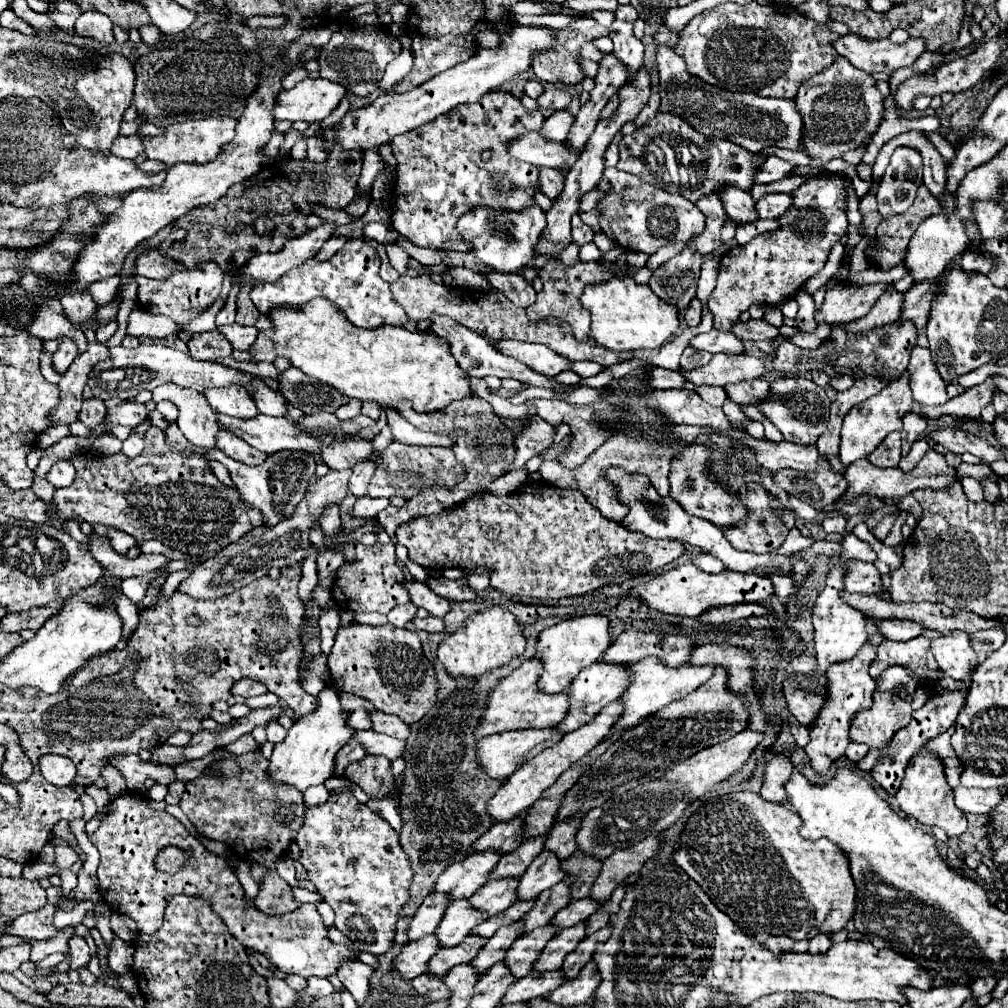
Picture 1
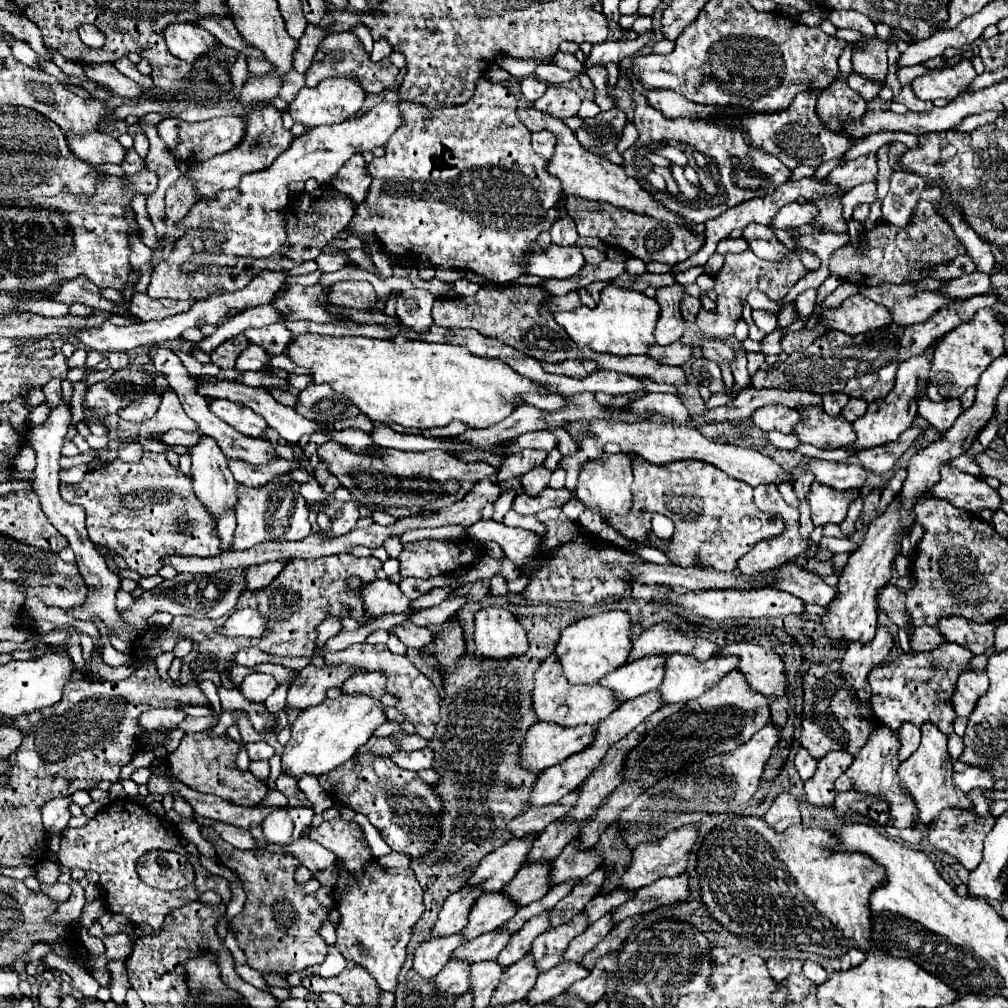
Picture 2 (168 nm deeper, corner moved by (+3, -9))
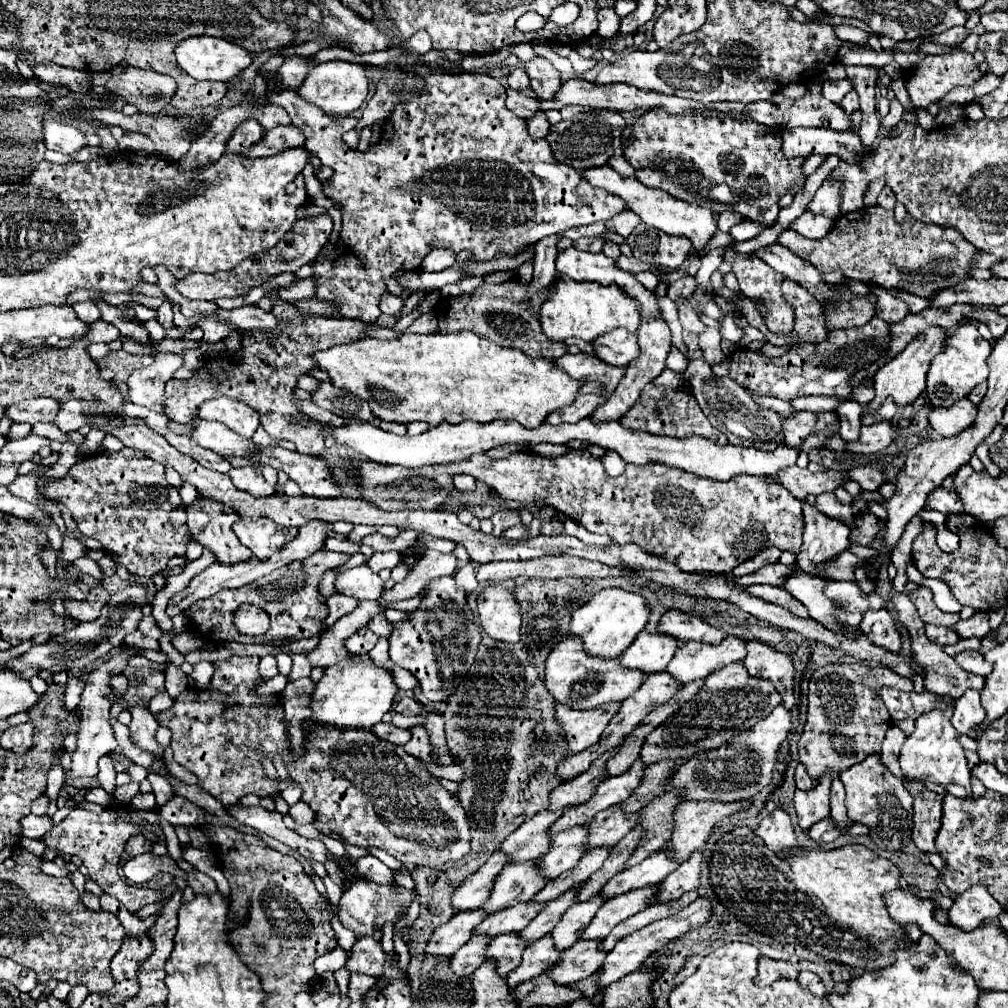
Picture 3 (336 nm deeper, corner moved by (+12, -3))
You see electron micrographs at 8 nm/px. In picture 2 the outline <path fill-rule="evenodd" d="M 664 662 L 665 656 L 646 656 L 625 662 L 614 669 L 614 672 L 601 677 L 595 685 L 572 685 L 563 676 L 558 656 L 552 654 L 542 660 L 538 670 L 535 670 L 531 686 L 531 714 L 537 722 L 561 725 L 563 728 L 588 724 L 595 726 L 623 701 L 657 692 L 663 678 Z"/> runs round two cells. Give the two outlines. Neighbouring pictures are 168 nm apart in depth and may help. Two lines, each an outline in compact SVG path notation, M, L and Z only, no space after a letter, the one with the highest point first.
M550 655L541 661L535 670L531 686L531 714L537 722L561 725L563 728L578 725L598 724L606 718L619 704L612 692L600 685L572 685L563 676L558 656Z
M665 656L643 657L625 662L598 680L597 685L612 692L619 704L650 692L657 692L663 678Z

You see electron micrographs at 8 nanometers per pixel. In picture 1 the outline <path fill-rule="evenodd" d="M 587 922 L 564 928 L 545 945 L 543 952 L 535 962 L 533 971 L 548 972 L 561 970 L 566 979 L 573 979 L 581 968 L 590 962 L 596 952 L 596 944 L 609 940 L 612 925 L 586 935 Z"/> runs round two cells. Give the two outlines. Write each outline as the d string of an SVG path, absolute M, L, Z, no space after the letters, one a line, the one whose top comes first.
M587 922L564 928L555 935L552 940L545 945L543 952L535 962L533 971L535 972L548 972L555 971L562 968L565 957L577 949L577 945L581 940L586 938Z
M612 925L605 926L601 930L597 930L594 934L586 935L584 940L581 940L580 944L577 945L577 949L574 952L565 957L564 964L560 969L566 979L573 979L581 971L581 968L590 962L596 952L596 944L604 943L609 940L612 933Z

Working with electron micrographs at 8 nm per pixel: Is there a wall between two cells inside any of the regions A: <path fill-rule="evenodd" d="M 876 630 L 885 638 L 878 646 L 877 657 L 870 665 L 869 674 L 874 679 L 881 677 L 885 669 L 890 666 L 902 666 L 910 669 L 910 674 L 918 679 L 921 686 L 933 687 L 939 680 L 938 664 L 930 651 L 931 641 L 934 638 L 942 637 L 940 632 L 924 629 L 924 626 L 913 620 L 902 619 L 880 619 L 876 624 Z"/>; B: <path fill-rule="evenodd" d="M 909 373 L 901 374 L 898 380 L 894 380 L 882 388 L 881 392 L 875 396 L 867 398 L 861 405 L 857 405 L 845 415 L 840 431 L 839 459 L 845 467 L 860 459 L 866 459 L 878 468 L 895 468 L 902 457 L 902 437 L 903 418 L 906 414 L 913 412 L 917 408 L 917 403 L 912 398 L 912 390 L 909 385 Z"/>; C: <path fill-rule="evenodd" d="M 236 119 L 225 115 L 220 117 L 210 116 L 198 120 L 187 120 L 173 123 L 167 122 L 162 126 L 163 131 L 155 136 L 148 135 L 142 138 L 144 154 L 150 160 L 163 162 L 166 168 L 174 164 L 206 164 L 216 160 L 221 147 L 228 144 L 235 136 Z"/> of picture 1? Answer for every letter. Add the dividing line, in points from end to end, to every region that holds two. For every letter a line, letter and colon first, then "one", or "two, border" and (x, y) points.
A: two, border (924, 630), (905, 641), (885, 639)
B: two, border (899, 431), (891, 431), (866, 458)
C: one

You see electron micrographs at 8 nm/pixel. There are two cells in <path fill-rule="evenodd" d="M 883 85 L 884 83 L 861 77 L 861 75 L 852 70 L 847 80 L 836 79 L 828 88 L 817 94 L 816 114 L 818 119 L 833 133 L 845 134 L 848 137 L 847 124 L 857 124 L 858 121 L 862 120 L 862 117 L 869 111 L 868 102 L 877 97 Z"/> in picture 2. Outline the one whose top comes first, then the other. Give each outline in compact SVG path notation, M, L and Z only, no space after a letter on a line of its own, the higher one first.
M853 70L849 73L847 82L854 91L861 93L862 97L865 97L868 102L877 97L878 92L884 85L884 83L872 81L870 78L861 77Z
M836 79L828 88L817 94L816 114L818 119L833 133L845 134L848 137L847 124L857 124L868 111L868 101L866 101L865 97L862 97L861 93L854 91L848 85L847 80Z

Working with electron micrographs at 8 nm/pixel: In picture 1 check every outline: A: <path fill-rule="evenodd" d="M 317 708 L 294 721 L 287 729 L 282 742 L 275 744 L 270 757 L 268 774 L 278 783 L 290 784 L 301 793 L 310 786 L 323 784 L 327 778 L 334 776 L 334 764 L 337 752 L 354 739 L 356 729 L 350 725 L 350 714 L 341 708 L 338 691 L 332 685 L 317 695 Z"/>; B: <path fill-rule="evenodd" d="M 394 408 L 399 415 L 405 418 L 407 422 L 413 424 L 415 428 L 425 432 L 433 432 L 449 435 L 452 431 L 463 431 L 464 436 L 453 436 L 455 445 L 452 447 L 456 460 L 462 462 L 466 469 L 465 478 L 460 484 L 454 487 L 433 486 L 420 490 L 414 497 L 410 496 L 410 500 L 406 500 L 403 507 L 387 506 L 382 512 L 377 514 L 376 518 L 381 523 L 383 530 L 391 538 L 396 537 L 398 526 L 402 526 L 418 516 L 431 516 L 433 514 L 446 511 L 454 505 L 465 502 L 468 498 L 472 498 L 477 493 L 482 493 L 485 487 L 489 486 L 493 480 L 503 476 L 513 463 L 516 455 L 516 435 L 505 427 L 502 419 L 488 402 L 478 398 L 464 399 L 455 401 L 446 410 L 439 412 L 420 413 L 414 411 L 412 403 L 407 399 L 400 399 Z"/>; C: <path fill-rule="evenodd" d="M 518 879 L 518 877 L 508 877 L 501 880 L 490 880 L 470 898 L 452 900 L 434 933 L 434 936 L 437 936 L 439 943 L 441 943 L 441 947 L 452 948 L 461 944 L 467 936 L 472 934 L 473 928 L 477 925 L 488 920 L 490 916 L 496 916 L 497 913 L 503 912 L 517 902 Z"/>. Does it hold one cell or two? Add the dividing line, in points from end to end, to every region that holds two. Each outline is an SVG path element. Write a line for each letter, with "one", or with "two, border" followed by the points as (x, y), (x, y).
A: one
B: one
C: two, border (468, 898), (472, 905), (486, 911), (490, 915)

